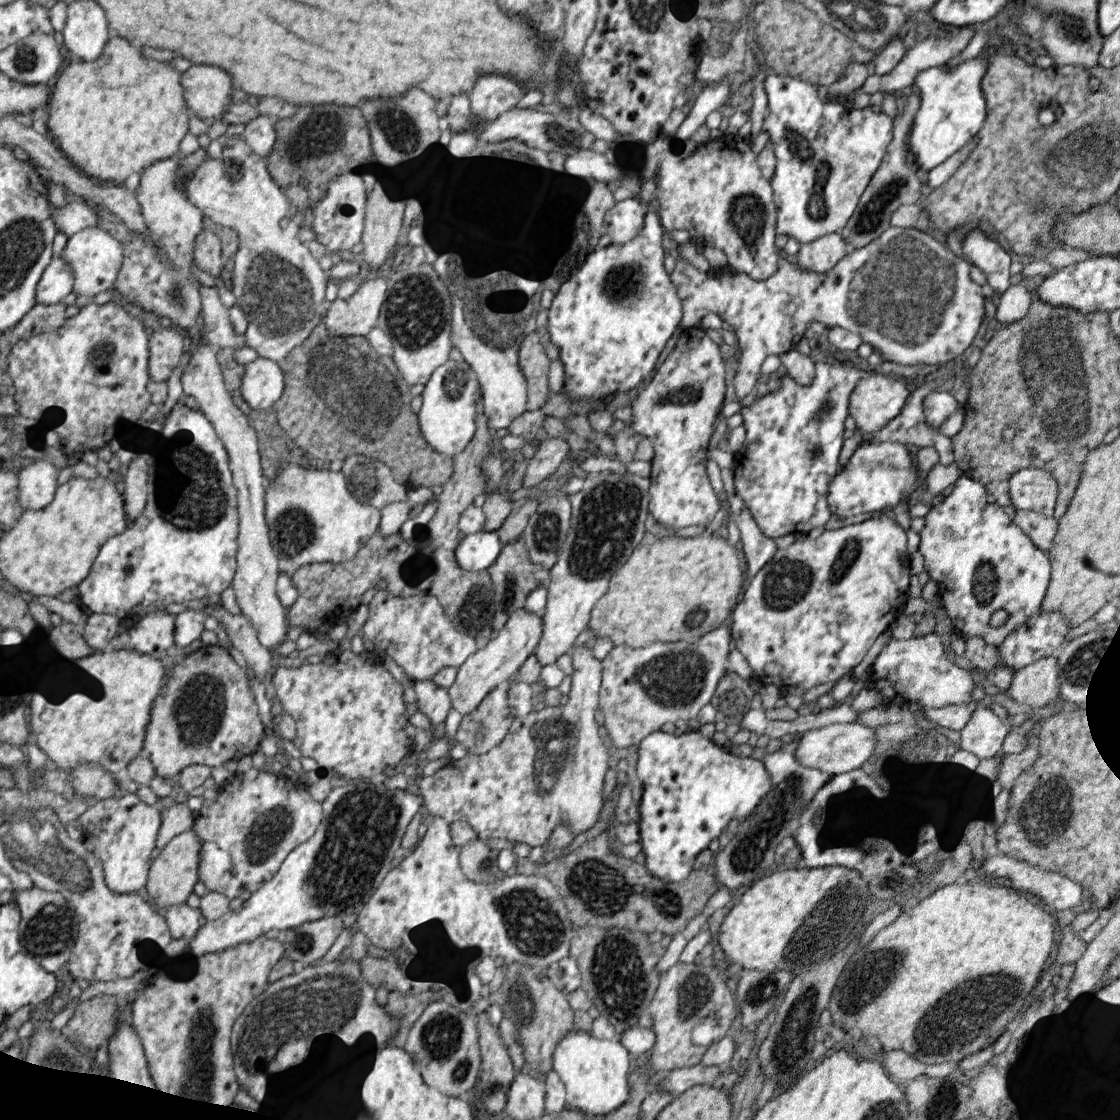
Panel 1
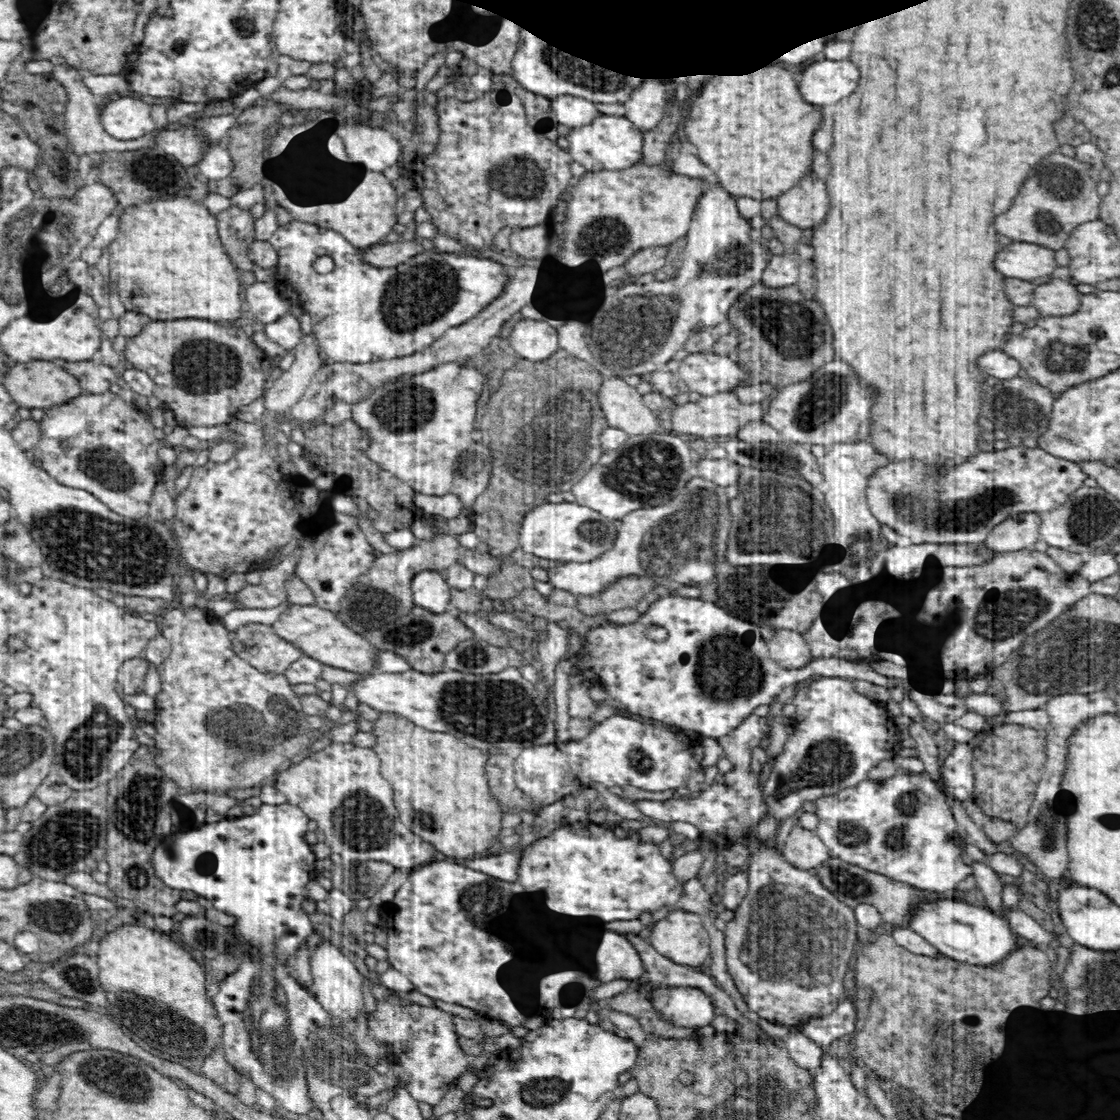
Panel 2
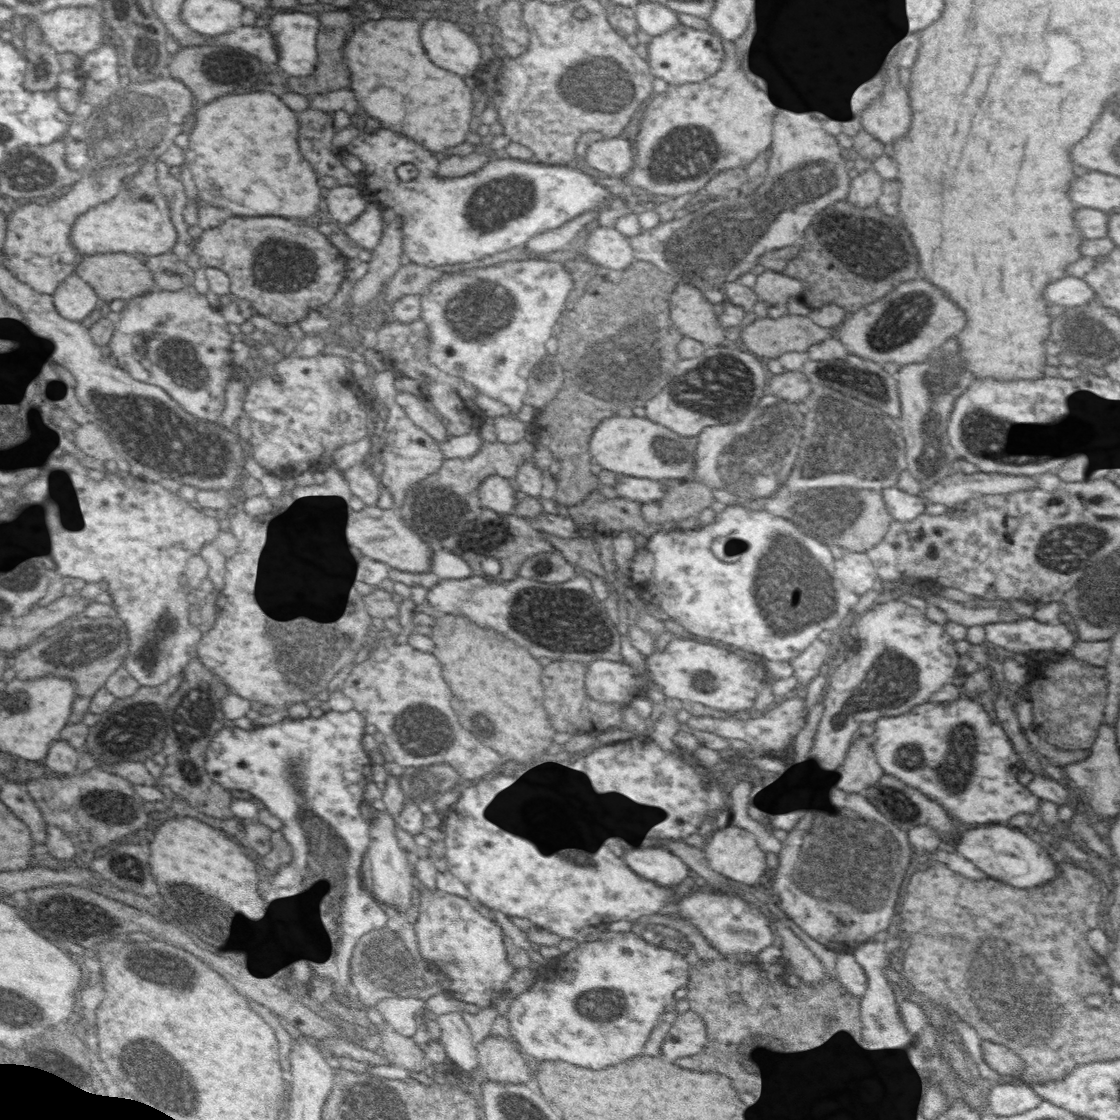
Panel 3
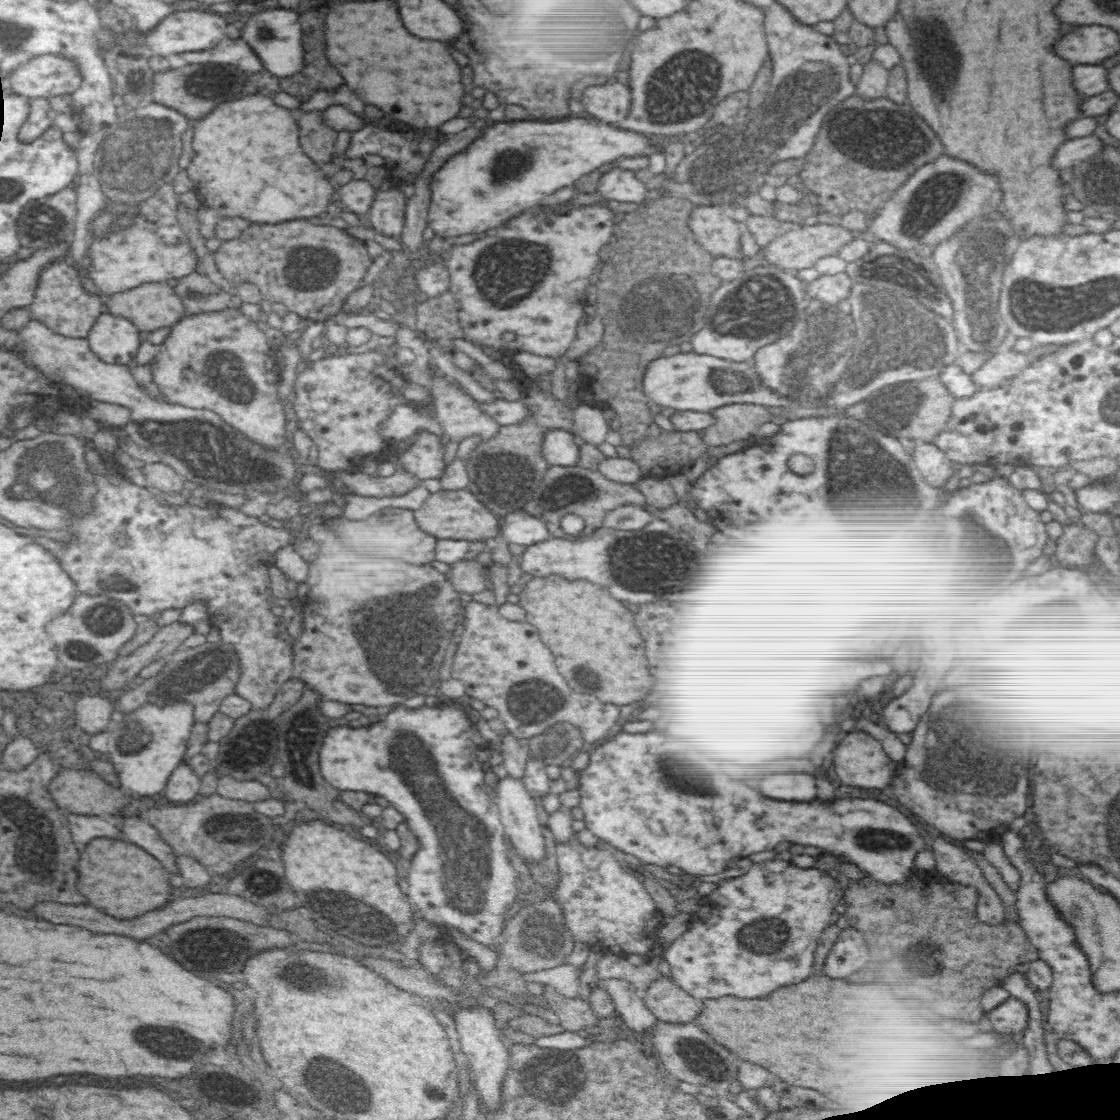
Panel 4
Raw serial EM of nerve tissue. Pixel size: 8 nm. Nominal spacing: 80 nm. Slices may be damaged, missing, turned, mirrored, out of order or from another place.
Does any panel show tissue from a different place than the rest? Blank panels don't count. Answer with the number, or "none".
none

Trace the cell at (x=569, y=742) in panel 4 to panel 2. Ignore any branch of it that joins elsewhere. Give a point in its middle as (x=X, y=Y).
(x=359, y=881)

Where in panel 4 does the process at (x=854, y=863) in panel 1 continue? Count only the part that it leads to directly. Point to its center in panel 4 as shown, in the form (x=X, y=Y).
(x=429, y=762)

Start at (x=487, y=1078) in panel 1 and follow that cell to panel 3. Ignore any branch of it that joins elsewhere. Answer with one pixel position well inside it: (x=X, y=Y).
(x=19, y=633)

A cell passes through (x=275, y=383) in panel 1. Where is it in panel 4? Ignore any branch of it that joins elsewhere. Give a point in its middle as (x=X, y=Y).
(x=619, y=184)

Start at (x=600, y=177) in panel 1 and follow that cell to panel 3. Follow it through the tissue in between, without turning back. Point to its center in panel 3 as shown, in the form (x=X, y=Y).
(x=903, y=506)

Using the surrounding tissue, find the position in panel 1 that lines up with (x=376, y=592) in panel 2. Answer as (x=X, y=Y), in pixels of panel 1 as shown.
(x=462, y=602)

